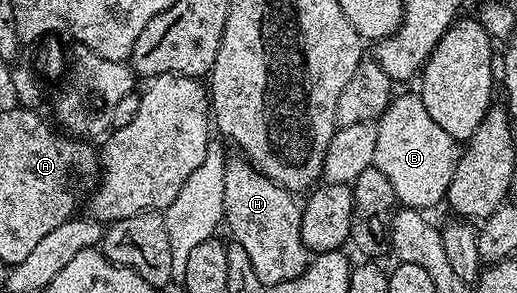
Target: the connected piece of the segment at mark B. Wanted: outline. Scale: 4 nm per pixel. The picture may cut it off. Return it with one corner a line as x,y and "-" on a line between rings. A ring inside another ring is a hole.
415,92
393,96
378,119
373,166
390,179
397,202
403,208
429,211
439,201
441,204
447,198
450,179
454,179
454,167
461,152
457,141
430,119
426,103
422,103

